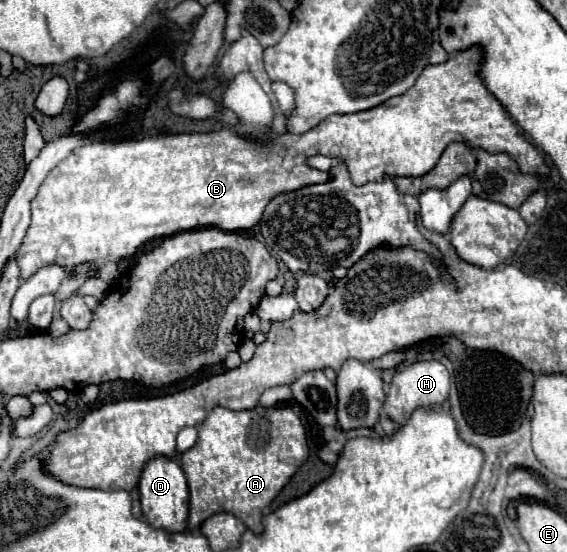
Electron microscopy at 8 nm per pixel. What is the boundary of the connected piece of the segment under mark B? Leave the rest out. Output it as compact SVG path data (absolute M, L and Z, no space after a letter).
M478 47L458 51L456 55L450 55L446 63L428 65L414 83L414 87L410 87L404 95L392 97L378 107L352 115L332 115L304 135L274 135L274 139L266 145L246 141L234 131L172 137L152 131L140 141L82 145L72 151L64 161L60 161L56 169L52 169L52 173L40 187L36 199L32 201L32 221L16 253L20 273L24 279L30 279L44 265L60 263L74 269L84 261L92 261L96 263L98 277L112 285L120 277L116 267L118 259L133 257L138 248L154 237L168 237L180 231L200 229L208 225L222 231L248 231L260 223L266 205L276 195L332 181L332 175L328 171L308 167L306 159L312 155L324 155L344 161L350 171L352 183L364 185L368 181L380 181L384 173L388 177L424 175L436 165L448 143L464 141L472 149L508 153L520 165L522 173L546 175L550 167L546 165L542 153L524 139L520 127L488 93L482 79L478 77L480 63L482 53Z

